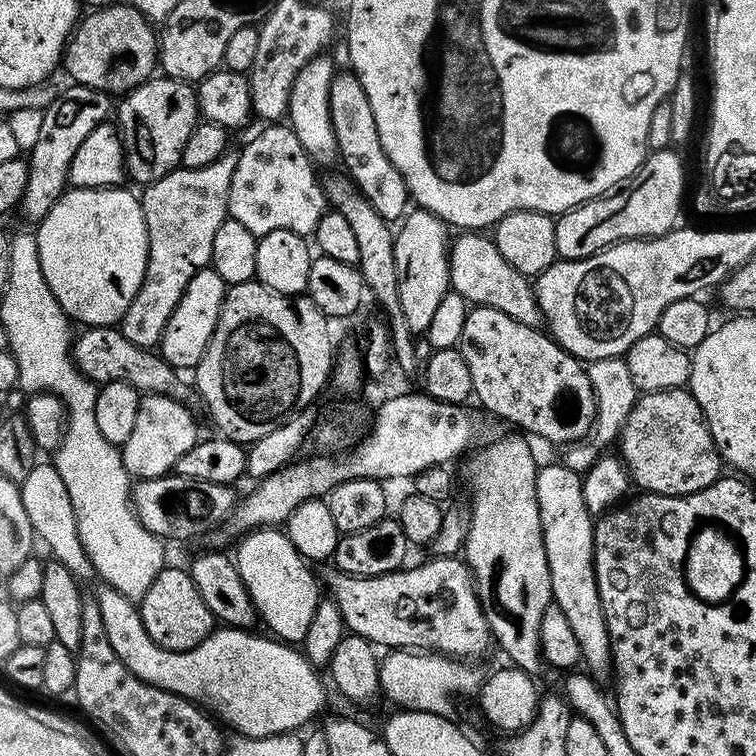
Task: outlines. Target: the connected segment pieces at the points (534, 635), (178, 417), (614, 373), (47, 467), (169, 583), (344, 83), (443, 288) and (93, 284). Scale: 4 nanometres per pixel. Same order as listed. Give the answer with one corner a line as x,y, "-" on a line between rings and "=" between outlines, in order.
523,435
520,436
489,439
463,461
464,472
468,475
468,488
472,491
472,504
470,503
468,533
464,539
462,559
472,570
476,592
480,596
480,603
484,605
484,617
495,647
500,647
512,659
509,661
523,672
539,674
546,668
540,654
540,627
546,606
553,603
552,583
536,493
538,463
536,464
531,446
523,440
=
148,394
141,399
138,419
134,422
134,434
130,434
122,446
124,465
129,477
153,480
169,475
175,469
178,458
182,458
182,454
186,454
186,450
196,444
196,420
188,406
170,396
=
618,356
593,360
587,365
592,397
596,400
596,419
593,420
590,430
581,440
575,440
573,444
563,445
561,456
558,456
559,463
564,464
570,470
581,474
588,473
592,463
600,459
607,444
617,443
622,426
634,410
638,393
630,375
630,366
626,366
624,359
=
38,462
30,472
29,477
20,485
22,494
22,506
25,507
26,516
30,518
31,528
37,539
50,548
53,559
70,570
72,576
84,580
94,580
95,572
89,555
82,546
81,538
78,537
77,518
70,503
70,496
66,491
65,483
53,463
=
165,566
154,578
150,590
138,602
146,634
166,650
182,652
198,646
214,631
212,611
202,602
191,575
180,568
=
340,70
335,73
329,86
329,112
337,150
348,171
344,171
347,179
381,218
389,222
399,221
410,208
408,187
402,174
398,174
398,166
394,166
386,150
382,150
378,122
374,122
374,110
370,110
370,98
366,98
366,90
362,90
362,82
355,72
=
423,210
409,211
403,217
400,226
400,229
398,227
395,229
393,242
398,302
401,303
402,312
406,316
410,330
415,334
424,334
428,331
436,307
442,303
442,298
450,291
452,282
448,265
450,228
434,213
=
72,188
65,191
60,201
50,209
46,218
35,229
38,258
42,262
42,274
46,274
46,286
58,298
58,306
77,325
106,328
119,325
126,314
126,306
134,302
138,286
146,274
148,261
148,235
139,199
124,189

